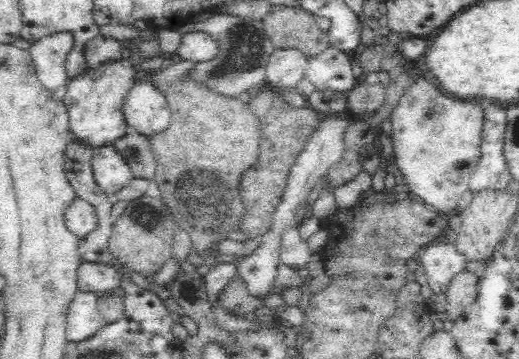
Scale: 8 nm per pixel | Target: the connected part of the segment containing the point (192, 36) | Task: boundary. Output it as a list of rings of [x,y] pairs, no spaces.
[[[192,31],[182,34],[175,59],[201,63],[212,60],[219,54],[219,44],[206,31]]]

